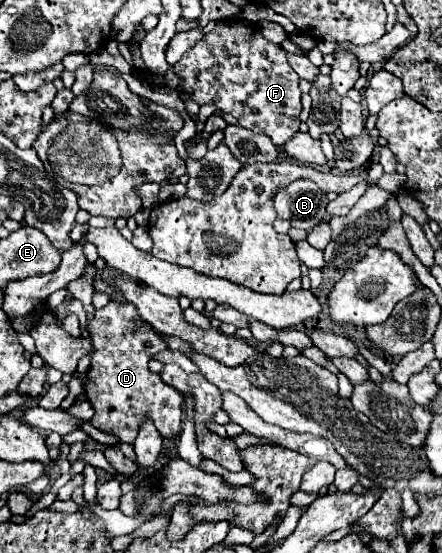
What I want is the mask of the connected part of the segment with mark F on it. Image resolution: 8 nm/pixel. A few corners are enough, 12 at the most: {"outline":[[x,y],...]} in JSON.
{"outline":[[219,21],[173,69],[277,147],[299,77],[257,25]]}

